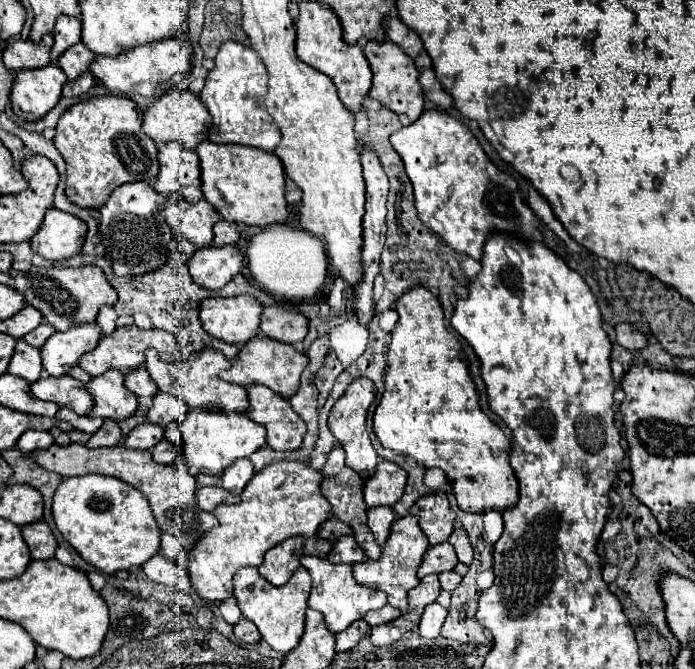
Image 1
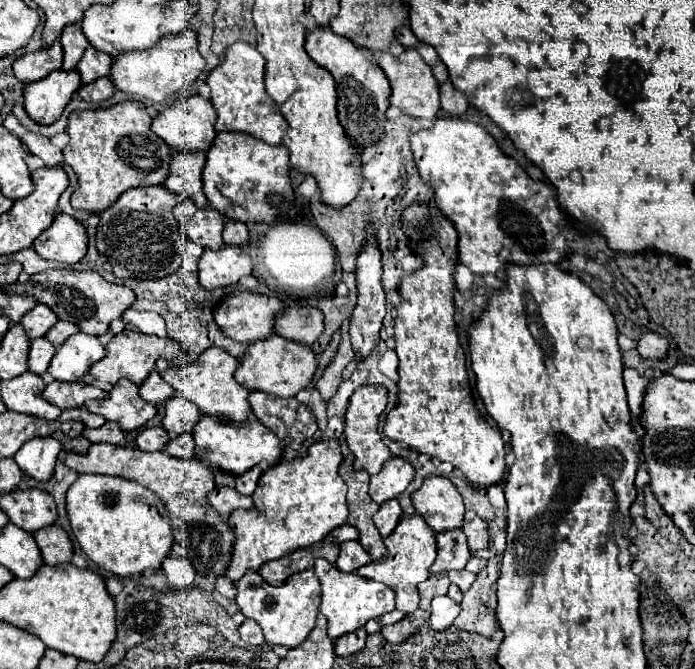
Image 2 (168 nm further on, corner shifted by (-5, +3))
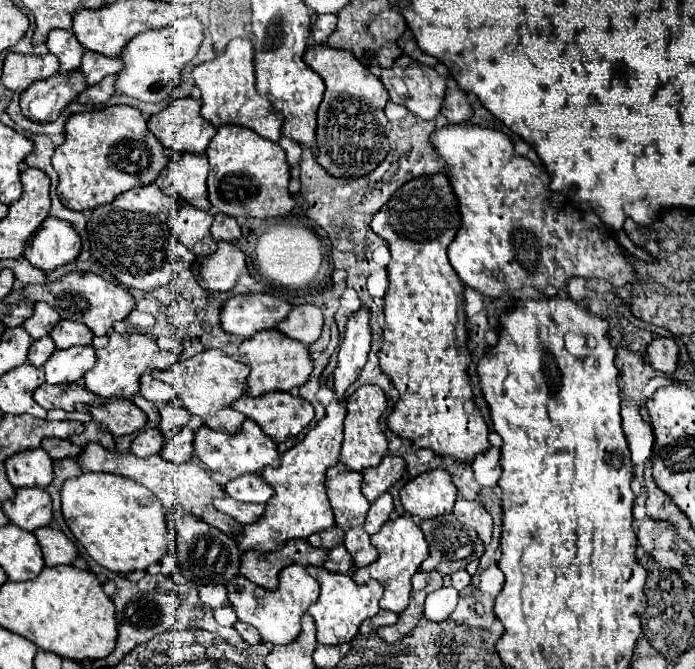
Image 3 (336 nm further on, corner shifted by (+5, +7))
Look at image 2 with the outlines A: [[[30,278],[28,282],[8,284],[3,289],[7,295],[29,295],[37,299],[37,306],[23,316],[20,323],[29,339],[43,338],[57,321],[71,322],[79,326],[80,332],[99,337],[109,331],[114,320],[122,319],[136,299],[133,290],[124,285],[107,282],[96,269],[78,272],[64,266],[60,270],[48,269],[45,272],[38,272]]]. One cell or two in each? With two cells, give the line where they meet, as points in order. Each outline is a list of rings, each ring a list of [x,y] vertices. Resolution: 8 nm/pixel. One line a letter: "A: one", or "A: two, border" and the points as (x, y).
A: two, border (38, 303), (44, 303), (59, 320)

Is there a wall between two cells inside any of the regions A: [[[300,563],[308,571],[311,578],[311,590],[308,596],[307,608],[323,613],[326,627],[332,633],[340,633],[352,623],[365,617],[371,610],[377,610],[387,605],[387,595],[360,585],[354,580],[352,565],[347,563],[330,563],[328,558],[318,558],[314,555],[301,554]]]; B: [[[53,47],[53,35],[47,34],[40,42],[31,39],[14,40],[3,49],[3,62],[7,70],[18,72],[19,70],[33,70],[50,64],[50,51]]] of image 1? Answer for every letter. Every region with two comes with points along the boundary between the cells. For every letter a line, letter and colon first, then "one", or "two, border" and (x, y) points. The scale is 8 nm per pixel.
A: one
B: one

